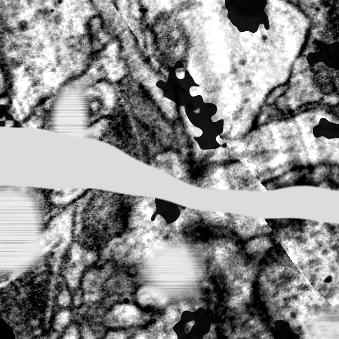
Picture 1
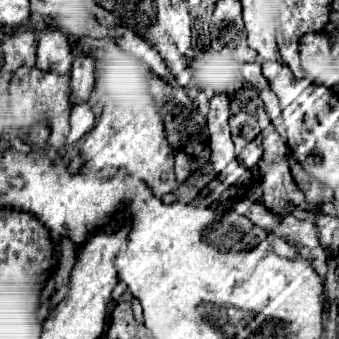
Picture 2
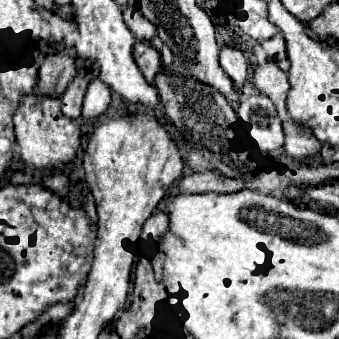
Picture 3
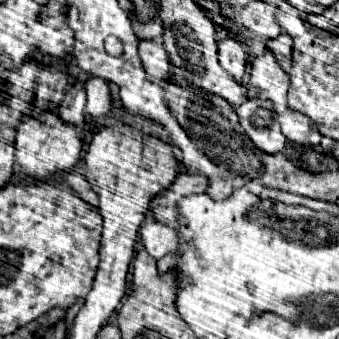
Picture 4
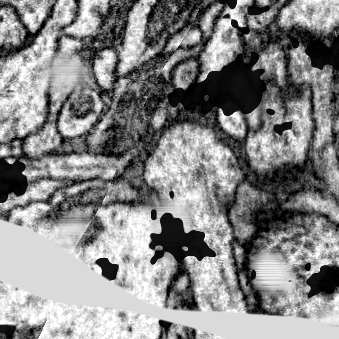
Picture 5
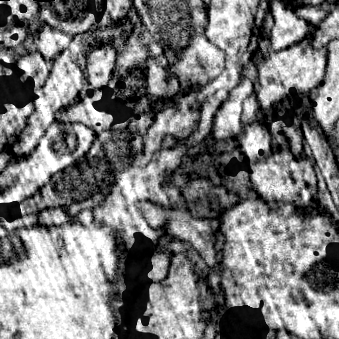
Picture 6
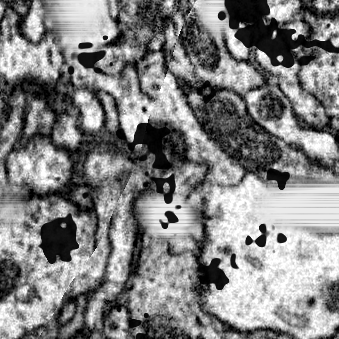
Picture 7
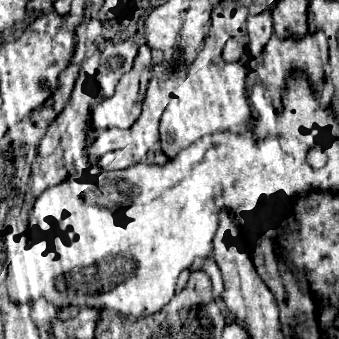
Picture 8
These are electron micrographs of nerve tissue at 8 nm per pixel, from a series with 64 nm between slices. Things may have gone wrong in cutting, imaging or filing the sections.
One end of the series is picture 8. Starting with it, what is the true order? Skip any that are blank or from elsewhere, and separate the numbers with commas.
8, 2, 1, 5, 3, 4, 7, 6

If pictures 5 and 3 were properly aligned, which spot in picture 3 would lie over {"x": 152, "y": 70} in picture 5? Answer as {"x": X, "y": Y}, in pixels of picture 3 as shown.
{"x": 187, "y": 79}

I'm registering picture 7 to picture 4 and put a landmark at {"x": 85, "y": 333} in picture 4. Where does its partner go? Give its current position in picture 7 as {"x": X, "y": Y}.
{"x": 93, "y": 319}

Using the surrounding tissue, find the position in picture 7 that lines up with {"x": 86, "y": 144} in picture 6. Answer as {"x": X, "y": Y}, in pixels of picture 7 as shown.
{"x": 250, "y": 111}

